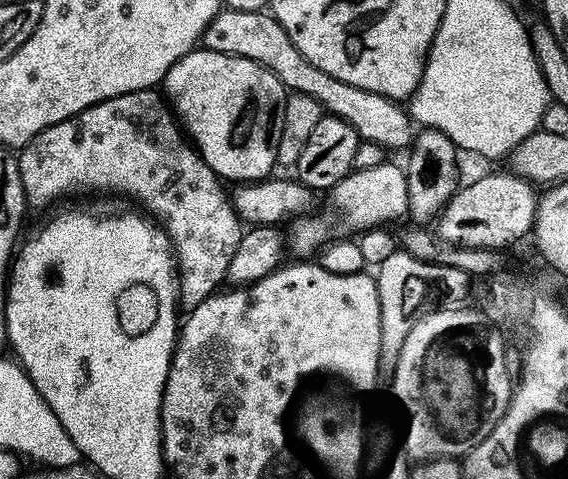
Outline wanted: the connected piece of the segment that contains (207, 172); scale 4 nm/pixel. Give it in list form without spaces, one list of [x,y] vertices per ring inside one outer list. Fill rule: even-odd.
[[[142,88],[141,90],[133,90],[129,94],[121,94],[117,98],[109,98],[105,102],[97,102],[93,106],[81,110],[81,114],[77,114],[65,122],[57,122],[45,130],[41,130],[41,134],[37,134],[28,144],[23,145],[18,153],[18,158],[21,182],[27,195],[27,203],[32,209],[47,208],[54,200],[59,200],[62,196],[71,196],[74,192],[120,192],[121,195],[136,200],[140,204],[136,205],[144,213],[154,217],[171,238],[171,246],[175,249],[175,258],[179,270],[179,302],[184,309],[190,310],[201,306],[201,302],[205,302],[205,298],[209,298],[215,292],[220,291],[222,284],[219,283],[224,283],[227,280],[229,262],[233,262],[233,253],[237,251],[237,246],[241,242],[245,231],[244,225],[241,223],[238,214],[235,213],[235,208],[231,205],[228,193],[226,191],[223,193],[224,183],[220,180],[220,177],[215,175],[214,170],[203,161],[199,149],[185,135],[180,121],[169,107],[162,91],[155,88]]]

